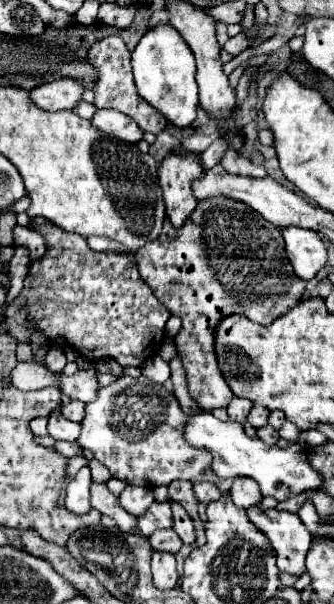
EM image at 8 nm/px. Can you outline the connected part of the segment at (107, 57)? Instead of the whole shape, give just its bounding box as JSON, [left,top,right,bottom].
[89,36,167,134]

